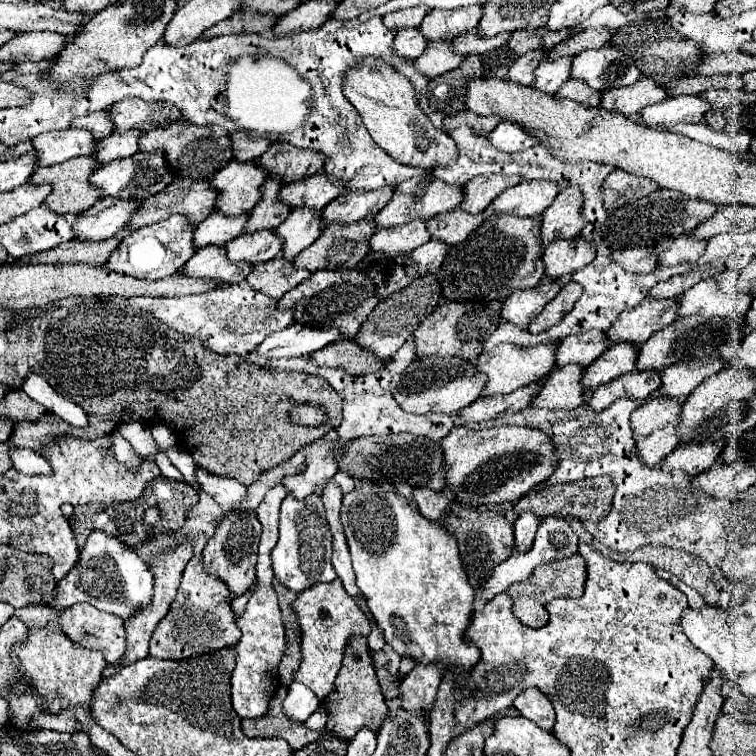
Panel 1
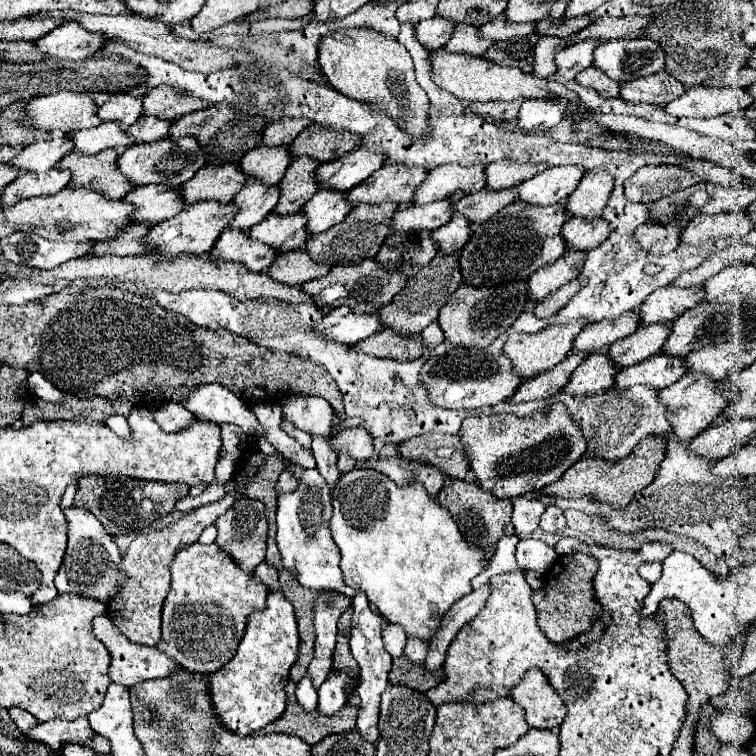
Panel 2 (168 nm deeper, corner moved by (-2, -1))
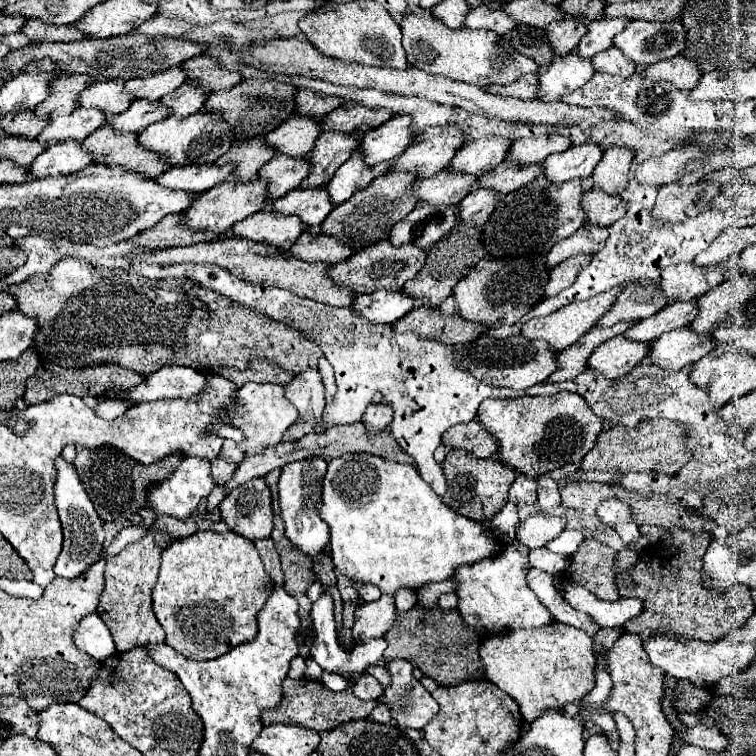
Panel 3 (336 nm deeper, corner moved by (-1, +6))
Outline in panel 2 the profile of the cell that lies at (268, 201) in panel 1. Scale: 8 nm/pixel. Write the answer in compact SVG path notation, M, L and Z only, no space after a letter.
M310 156L294 158L284 180L280 182L280 202L274 208L276 214L290 214L302 210L302 206L318 192L320 182L316 176L320 162Z

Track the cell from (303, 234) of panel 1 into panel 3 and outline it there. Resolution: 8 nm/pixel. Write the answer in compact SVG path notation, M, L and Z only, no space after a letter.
M353 153L341 167L335 171L333 179L325 185L333 205L345 203L355 191L367 187L375 177L375 171L363 163L359 153Z

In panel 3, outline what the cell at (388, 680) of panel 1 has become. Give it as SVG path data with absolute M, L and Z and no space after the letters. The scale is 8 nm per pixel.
M415 605L407 613L397 613L393 627L385 633L389 647L383 653L383 661L405 659L413 667L421 669L425 677L435 679L439 685L459 685L471 679L483 679L485 669L477 653L477 635L463 623L457 611L443 613L437 605L433 609L423 609Z

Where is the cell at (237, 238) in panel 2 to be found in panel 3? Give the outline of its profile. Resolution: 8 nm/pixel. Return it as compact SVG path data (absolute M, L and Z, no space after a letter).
M259 211L231 227L231 233L239 239L251 239L259 243L275 245L277 249L287 251L297 237L305 231L305 225L299 217L293 215L275 215L271 211Z

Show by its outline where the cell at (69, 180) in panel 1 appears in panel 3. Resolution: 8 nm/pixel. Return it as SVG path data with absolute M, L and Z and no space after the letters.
M99 127L95 133L83 139L83 151L93 155L97 165L121 165L133 173L143 173L145 177L157 177L167 171L167 163L147 149L137 145L135 133L111 133L107 127Z

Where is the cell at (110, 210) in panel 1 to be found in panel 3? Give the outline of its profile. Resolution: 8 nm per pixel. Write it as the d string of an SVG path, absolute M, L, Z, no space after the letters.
M187 165L187 167L171 167L161 173L155 181L165 189L185 191L185 193L203 193L211 187L227 181L231 177L233 165Z

